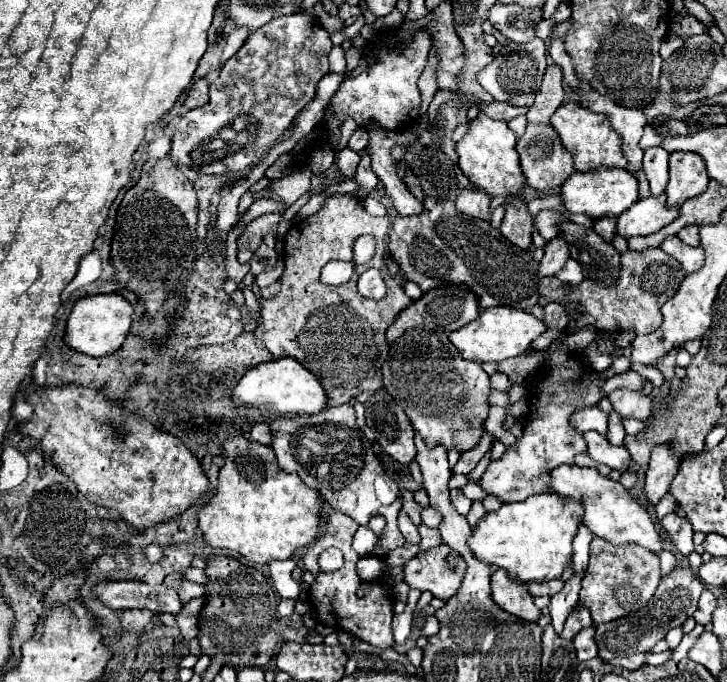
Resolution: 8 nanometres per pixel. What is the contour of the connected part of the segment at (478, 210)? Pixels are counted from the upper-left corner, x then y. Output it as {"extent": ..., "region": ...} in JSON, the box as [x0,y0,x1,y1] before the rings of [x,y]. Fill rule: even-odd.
{"extent":[455,188,491,220],"region":[[[469,188],[469,190],[463,190],[455,204],[457,204],[457,210],[471,216],[471,218],[481,218],[481,220],[489,220],[491,218],[491,212],[489,212],[489,196],[481,190],[481,188]]]}

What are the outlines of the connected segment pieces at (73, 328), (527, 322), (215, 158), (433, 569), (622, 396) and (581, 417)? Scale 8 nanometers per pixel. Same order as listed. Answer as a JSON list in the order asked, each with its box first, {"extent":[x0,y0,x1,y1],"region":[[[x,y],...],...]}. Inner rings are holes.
[{"extent":[65,294,133,356],"region":[[[95,294],[95,296],[85,296],[75,302],[73,312],[67,318],[67,328],[65,328],[65,344],[81,354],[87,356],[109,356],[121,348],[125,342],[125,336],[129,334],[131,326],[131,316],[133,316],[133,306],[121,296],[121,294]]]},{"extent":[449,306,547,364],"region":[[[495,306],[495,308],[483,310],[479,318],[469,322],[467,326],[451,332],[449,340],[455,344],[455,348],[461,352],[465,360],[475,360],[483,364],[483,362],[499,362],[499,360],[481,360],[481,358],[503,358],[505,360],[505,358],[515,358],[519,354],[525,354],[531,342],[545,330],[547,326],[529,312],[509,308],[509,306]]]},{"extent":[169,12,331,174],"region":[[[307,12],[279,16],[251,32],[247,42],[223,64],[221,76],[209,86],[209,102],[179,118],[173,130],[169,156],[179,166],[193,168],[201,174],[237,174],[259,164],[267,148],[281,138],[293,118],[315,98],[317,82],[329,72],[329,50],[331,40],[327,30],[315,16]],[[215,138],[221,138],[221,146],[209,146]]]},{"extent":[403,543,465,600],"region":[[[442,543],[437,548],[419,552],[403,566],[405,582],[421,592],[429,590],[435,598],[449,600],[457,594],[465,574],[465,560],[453,548]]]},{"extent":[609,388,651,422],"region":[[[617,388],[609,396],[609,402],[613,404],[613,410],[619,412],[623,418],[637,418],[647,422],[651,416],[651,396],[643,394],[641,390],[629,390],[629,388]]]},{"extent":[571,406,607,434],"region":[[[599,406],[575,410],[573,418],[571,418],[571,426],[577,428],[579,432],[597,430],[599,434],[605,434],[607,432],[607,414]]]}]

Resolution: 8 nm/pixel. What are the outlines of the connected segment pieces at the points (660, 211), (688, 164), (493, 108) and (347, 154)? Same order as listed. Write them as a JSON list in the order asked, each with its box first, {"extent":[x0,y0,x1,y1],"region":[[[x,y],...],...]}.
[{"extent":[617,194,677,238],"region":[[[665,194],[649,196],[633,204],[625,214],[617,216],[617,234],[623,238],[649,236],[677,218],[677,208],[665,206]]]},{"extent":[665,152,709,206],"region":[[[673,152],[669,156],[669,184],[665,188],[667,206],[681,206],[685,200],[695,198],[697,194],[701,194],[707,184],[709,184],[707,170],[705,170],[705,162],[703,162],[701,156],[697,156],[693,152],[681,152],[681,154]]]},{"extent":[471,102,527,122],"region":[[[473,102],[471,106],[477,106],[489,118],[503,120],[503,122],[509,122],[511,118],[515,118],[519,114],[527,114],[527,108],[517,108],[517,106],[511,106],[507,102],[489,102],[489,104],[487,102]]]},{"extent":[335,148,361,178],"region":[[[351,148],[335,150],[335,154],[337,154],[337,166],[339,166],[339,170],[341,170],[347,178],[351,178],[351,176],[355,174],[355,166],[359,164],[361,156],[355,154]]]}]

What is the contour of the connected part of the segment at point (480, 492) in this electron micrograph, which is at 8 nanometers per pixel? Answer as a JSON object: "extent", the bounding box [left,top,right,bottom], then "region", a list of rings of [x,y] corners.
{"extent":[460,482,488,501],"region":[[[469,482],[464,487],[460,488],[463,494],[471,499],[472,501],[476,499],[484,499],[488,496],[487,492],[479,486],[477,483]]]}

